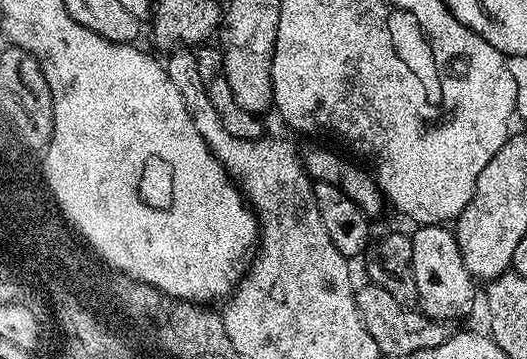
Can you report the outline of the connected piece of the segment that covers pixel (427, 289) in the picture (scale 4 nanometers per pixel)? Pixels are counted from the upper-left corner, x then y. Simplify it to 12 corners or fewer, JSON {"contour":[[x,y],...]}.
{"contour":[[451,228],[411,234],[418,308],[452,323],[477,286]]}

